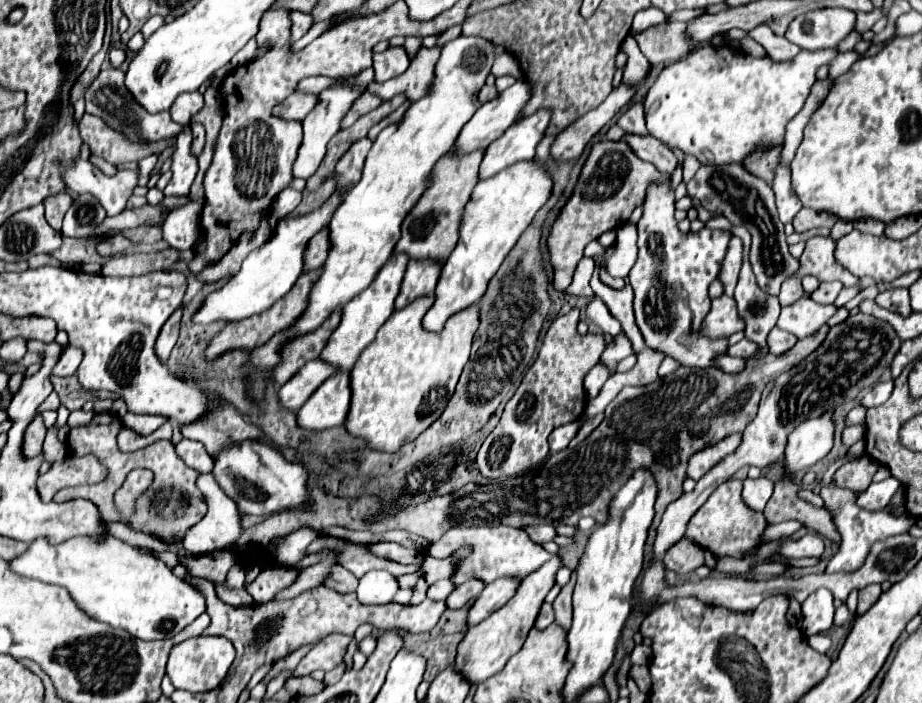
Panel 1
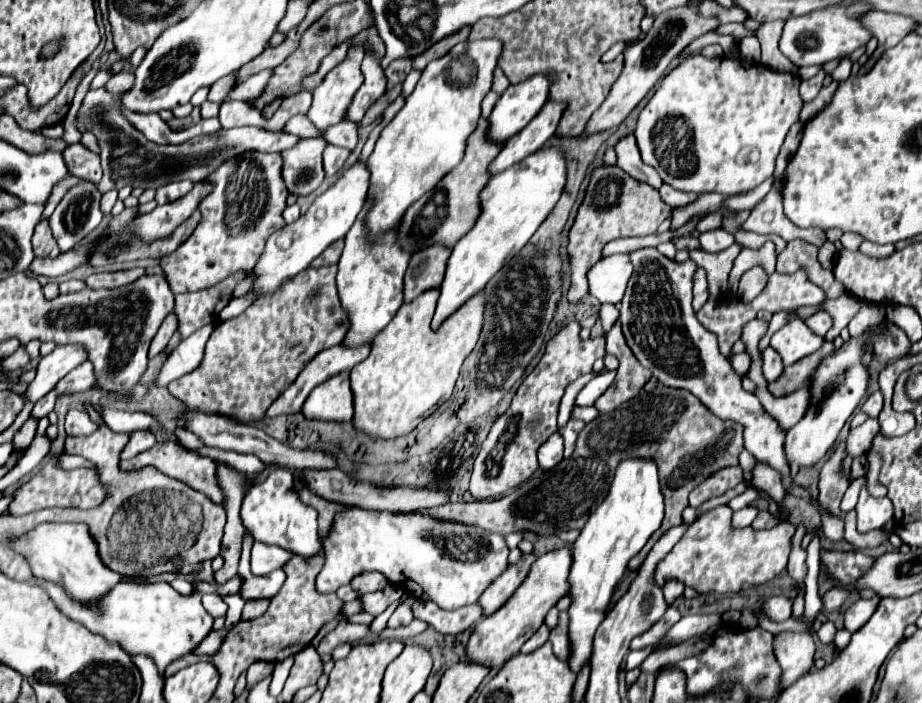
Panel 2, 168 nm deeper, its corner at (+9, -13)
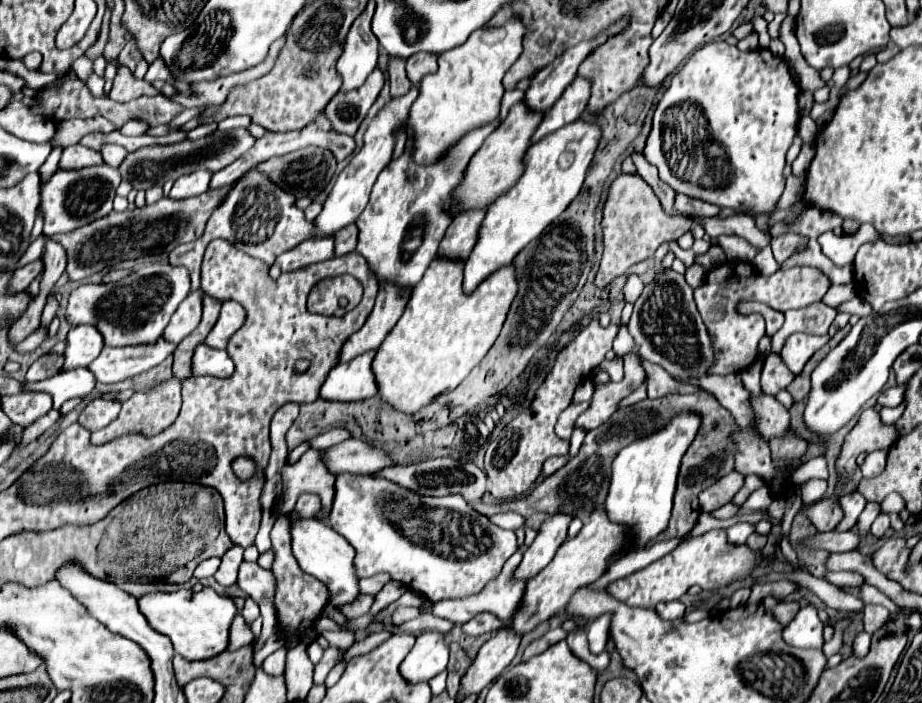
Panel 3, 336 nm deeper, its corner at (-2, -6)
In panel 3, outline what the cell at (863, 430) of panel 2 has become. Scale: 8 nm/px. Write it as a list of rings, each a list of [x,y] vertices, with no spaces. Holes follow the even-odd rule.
[[[902,402],[900,406],[896,408],[882,408],[880,410],[880,418],[884,424],[896,424],[896,420],[900,420],[900,416],[904,414],[904,408],[906,408],[906,402]]]

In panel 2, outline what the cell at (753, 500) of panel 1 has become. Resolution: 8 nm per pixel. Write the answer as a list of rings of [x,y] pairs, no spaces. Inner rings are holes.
[[[747,505],[747,507],[739,509],[739,511],[735,511],[733,513],[733,527],[747,527],[747,525],[751,525],[753,519],[757,517],[757,513],[759,513],[759,509],[755,505]]]

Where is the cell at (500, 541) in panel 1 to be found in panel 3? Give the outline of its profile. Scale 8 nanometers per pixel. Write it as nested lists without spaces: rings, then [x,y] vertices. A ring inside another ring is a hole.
[[[338,474],[336,484],[334,484],[336,496],[332,504],[332,512],[328,516],[328,524],[348,540],[348,544],[354,546],[356,550],[356,574],[360,578],[374,576],[378,572],[388,572],[392,580],[402,582],[404,586],[410,586],[410,590],[422,592],[428,596],[428,600],[438,600],[438,598],[464,598],[478,594],[490,580],[494,580],[504,562],[518,550],[516,536],[512,530],[498,528],[488,522],[486,516],[476,514],[474,510],[464,510],[464,498],[460,496],[444,496],[444,498],[430,498],[430,496],[418,496],[412,490],[404,490],[402,486],[396,486],[396,482],[388,482],[386,478],[378,478],[372,474]],[[398,500],[408,500],[420,502],[424,506],[442,506],[446,510],[458,510],[460,514],[472,514],[482,530],[490,536],[492,546],[476,556],[474,560],[448,560],[442,558],[428,548],[412,544],[390,520],[384,518],[382,514],[382,504],[388,502],[398,502]]]

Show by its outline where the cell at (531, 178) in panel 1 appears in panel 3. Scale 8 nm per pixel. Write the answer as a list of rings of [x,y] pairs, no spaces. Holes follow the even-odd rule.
[[[576,120],[528,148],[522,178],[508,192],[504,192],[502,198],[496,198],[496,202],[488,206],[488,214],[480,228],[480,238],[464,264],[464,292],[472,292],[492,272],[512,264],[516,254],[528,242],[538,238],[542,230],[568,208],[584,184],[586,170],[594,158],[600,138],[602,130],[598,124]]]

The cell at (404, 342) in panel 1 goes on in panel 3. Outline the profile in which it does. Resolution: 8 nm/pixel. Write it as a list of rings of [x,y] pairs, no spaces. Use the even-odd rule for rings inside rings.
[[[436,256],[432,260],[432,266],[428,266],[424,278],[416,284],[402,318],[396,322],[396,326],[390,330],[390,334],[378,348],[372,368],[380,396],[384,402],[392,404],[400,412],[412,414],[430,404],[442,392],[454,390],[468,376],[468,372],[486,356],[486,352],[492,348],[494,340],[502,330],[506,314],[512,306],[512,298],[516,296],[518,290],[514,264],[504,266],[504,270],[496,270],[496,274],[480,282],[480,286],[472,294],[464,294],[462,290],[462,270],[464,270],[462,262]]]

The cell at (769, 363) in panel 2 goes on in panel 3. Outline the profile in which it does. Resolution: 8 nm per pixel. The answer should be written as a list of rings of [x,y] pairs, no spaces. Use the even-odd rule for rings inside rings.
[[[768,354],[764,360],[762,376],[760,376],[760,388],[764,394],[776,396],[780,390],[786,390],[786,386],[794,380],[794,374],[784,366],[778,354]]]

